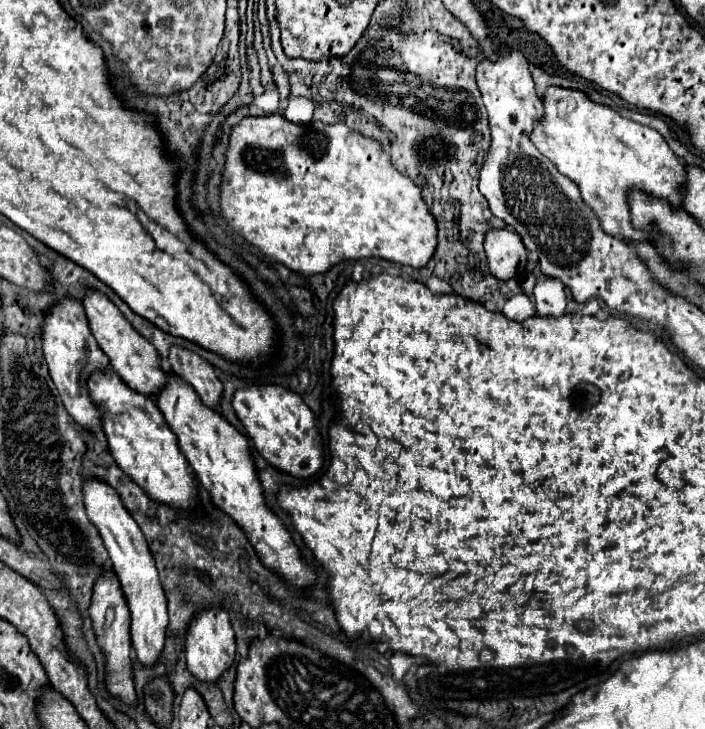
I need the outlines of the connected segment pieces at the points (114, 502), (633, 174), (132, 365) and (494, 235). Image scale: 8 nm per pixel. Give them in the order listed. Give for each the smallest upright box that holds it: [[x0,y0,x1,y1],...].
[[82,478,168,668],[530,86,682,240],[82,288,166,396],[484,228,528,280]]

